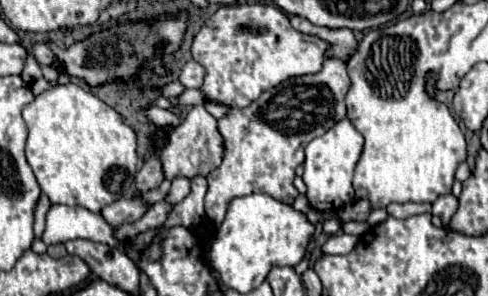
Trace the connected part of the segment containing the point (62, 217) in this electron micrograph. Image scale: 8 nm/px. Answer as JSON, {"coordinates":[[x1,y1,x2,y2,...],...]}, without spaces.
{"coordinates":[[51,205,43,233,45,245,65,243,69,239,89,239,123,249,123,243,117,243,113,237,113,227,109,227,99,213,91,213,85,207]]}

